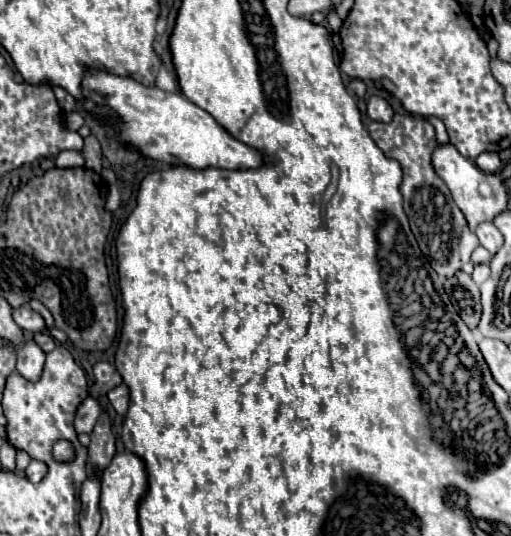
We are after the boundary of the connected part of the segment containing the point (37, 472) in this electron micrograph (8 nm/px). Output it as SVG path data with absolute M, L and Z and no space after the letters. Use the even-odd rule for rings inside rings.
M33 459L33 461L29 463L29 467L25 469L25 473L27 473L27 479L29 479L29 481L39 483L39 481L41 481L41 479L47 475L47 465L45 465L43 461Z

